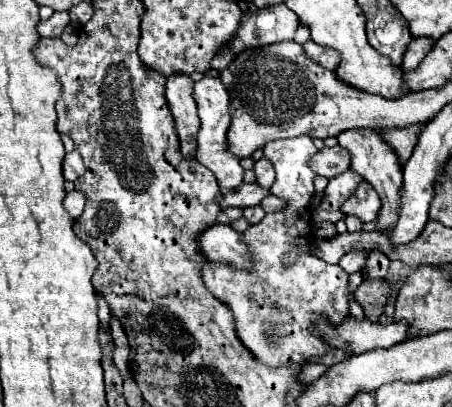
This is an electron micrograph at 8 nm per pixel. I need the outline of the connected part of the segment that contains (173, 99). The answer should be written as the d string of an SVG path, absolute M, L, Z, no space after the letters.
M174 74L166 80L166 100L174 116L176 134L180 140L180 152L184 156L194 156L198 148L196 136L200 130L200 118L196 102L192 98L192 86L194 82L184 74Z

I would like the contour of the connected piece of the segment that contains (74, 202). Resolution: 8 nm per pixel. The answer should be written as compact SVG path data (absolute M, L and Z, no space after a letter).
M78 190L68 192L66 198L64 198L64 210L66 210L68 214L72 214L72 218L78 218L78 216L82 214L84 204L86 204L86 198L84 198L84 194L78 192Z

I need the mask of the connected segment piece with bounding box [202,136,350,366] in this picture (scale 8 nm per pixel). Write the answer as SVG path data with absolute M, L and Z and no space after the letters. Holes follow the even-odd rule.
M310 136L274 140L264 146L264 158L268 158L276 170L276 182L272 184L270 192L286 202L286 210L266 214L266 218L262 218L262 222L252 224L242 234L242 242L248 246L248 260L252 262L250 270L236 268L228 262L214 262L214 260L206 260L204 268L202 268L202 280L204 280L206 288L210 290L210 294L214 294L214 298L218 298L220 302L226 302L226 306L230 306L230 310L234 314L234 324L238 326L238 338L242 338L242 344L252 350L254 358L266 362L266 366L286 366L286 362L306 364L314 358L326 356L330 350L330 344L324 342L324 338L316 330L318 318L322 316L328 324L342 324L350 314L348 274L340 272L340 266L322 262L320 258L314 258L308 252L308 246L314 240L312 210L308 210L308 208L310 208L310 202L314 196L312 180L316 176L310 170L308 160L316 154L316 150L318 148L314 146L314 140ZM296 248L300 250L300 256L294 262L284 264L284 256Z

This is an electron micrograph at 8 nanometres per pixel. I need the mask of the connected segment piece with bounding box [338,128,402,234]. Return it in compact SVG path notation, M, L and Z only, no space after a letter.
M370 128L344 130L342 134L338 134L338 142L352 156L350 168L354 172L358 172L364 180L368 180L374 186L374 190L378 190L378 196L382 198L382 210L378 212L378 218L376 218L376 230L386 234L386 230L390 230L390 226L394 226L394 218L398 218L398 198L400 198L400 190L402 190L402 168L398 164L396 154L380 138L380 134L376 134L376 130L370 130Z

